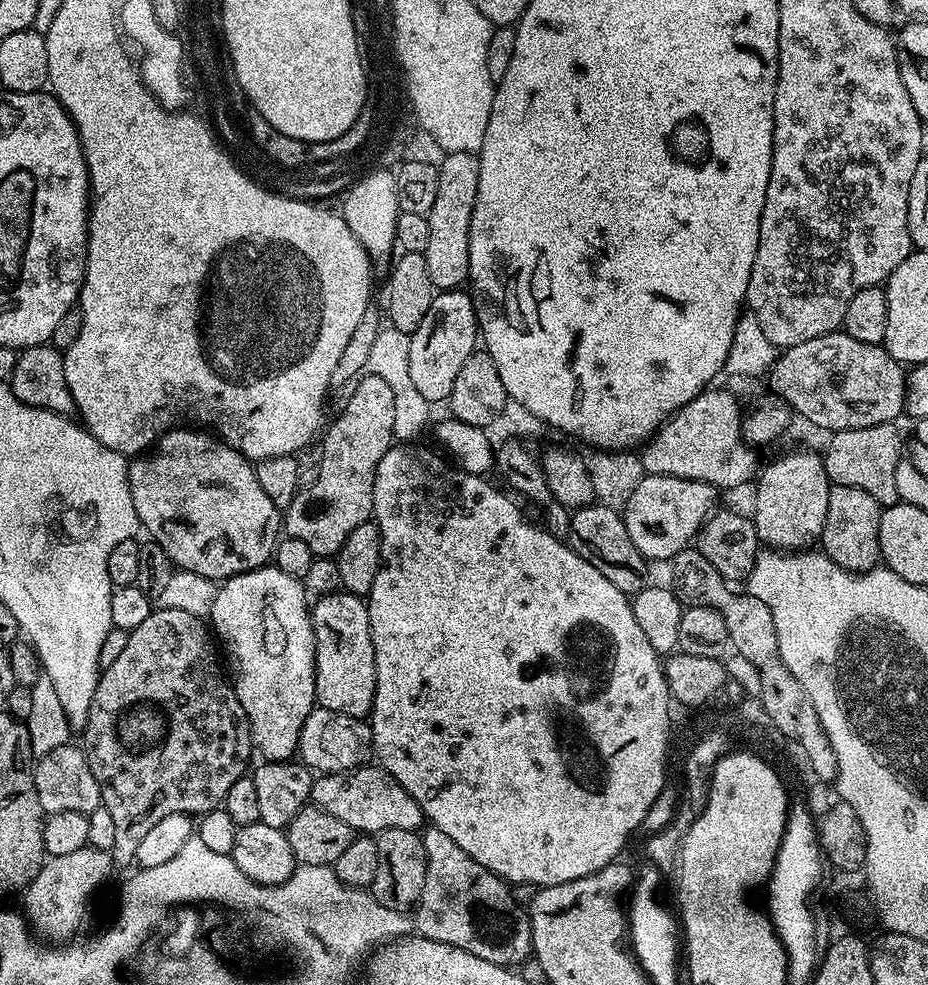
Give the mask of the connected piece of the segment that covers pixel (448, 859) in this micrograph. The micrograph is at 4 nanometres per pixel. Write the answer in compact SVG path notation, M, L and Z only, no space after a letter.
M428 826L422 832L424 849L428 865L426 866L426 886L420 895L419 904L415 905L416 920L414 916L414 928L419 935L446 942L455 948L466 950L474 954L474 958L482 958L491 964L497 964L503 968L515 969L533 955L532 950L532 921L529 913L516 901L516 896L508 881L501 880L486 866L474 862L454 838L446 838L442 830Z

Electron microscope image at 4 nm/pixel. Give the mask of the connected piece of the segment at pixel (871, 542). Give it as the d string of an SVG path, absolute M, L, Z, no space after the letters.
M832 484L826 502L826 526L819 538L825 556L846 572L869 572L881 563L878 526L882 509L866 490Z

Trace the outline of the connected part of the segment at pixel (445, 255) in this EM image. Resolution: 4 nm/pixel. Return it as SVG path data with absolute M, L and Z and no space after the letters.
M449 152L443 157L444 161L439 161L436 173L438 174L438 195L434 197L434 206L430 206L427 218L430 222L430 243L426 245L424 257L426 258L426 266L430 270L430 282L433 289L436 290L456 290L461 287L468 279L468 267L470 266L470 218L474 210L474 202L478 196L478 170L480 169L480 158L475 152Z

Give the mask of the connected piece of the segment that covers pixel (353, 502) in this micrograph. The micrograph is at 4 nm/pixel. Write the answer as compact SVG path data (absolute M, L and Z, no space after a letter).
M364 374L355 381L356 389L352 397L344 404L344 409L336 416L332 425L327 425L324 436L324 449L320 452L320 469L316 472L316 481L309 486L308 492L301 490L290 502L282 516L282 524L287 535L302 538L306 546L310 546L313 557L335 557L340 548L350 538L351 532L358 530L358 526L369 523L372 516L372 503L374 502L374 478L378 464L393 447L394 437L394 390L381 376Z

